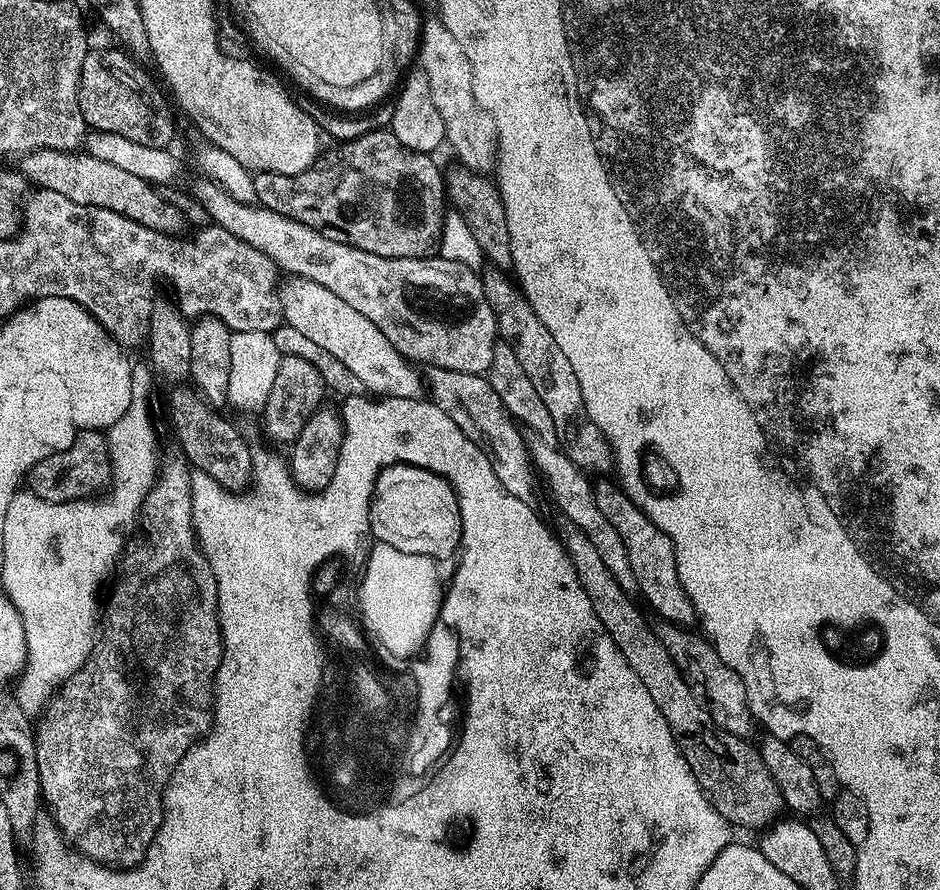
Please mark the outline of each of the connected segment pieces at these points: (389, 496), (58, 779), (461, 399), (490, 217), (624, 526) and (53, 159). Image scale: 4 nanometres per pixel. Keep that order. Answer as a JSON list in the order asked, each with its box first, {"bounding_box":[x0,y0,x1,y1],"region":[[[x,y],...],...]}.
[{"bounding_box":[374,460,460,554],"region":[[[391,460],[380,464],[378,470],[374,492],[376,534],[398,548],[412,552],[418,550],[418,546],[424,546],[424,552],[430,554],[448,554],[456,548],[460,524],[448,484],[444,484],[432,468],[414,460]]]},{"bounding_box":[35,471,224,870],"region":[[[187,471],[161,473],[159,480],[144,499],[142,524],[143,520],[148,541],[138,545],[129,556],[127,553],[119,565],[118,575],[115,577],[116,585],[113,586],[112,593],[109,596],[107,593],[106,596],[106,607],[102,612],[102,639],[98,647],[93,655],[87,657],[84,667],[63,685],[60,692],[47,705],[42,716],[44,721],[41,724],[39,721],[35,729],[40,791],[43,801],[56,811],[55,825],[77,851],[91,857],[92,860],[99,860],[108,866],[119,866],[124,870],[135,868],[148,855],[148,847],[156,839],[156,832],[164,822],[165,784],[168,783],[178,762],[182,762],[182,758],[190,751],[192,745],[209,735],[212,727],[216,671],[224,653],[224,639],[220,633],[220,619],[216,613],[218,590],[214,582],[214,570],[210,570],[210,562],[206,562],[206,558],[201,554],[200,546],[196,543],[196,532],[192,529],[192,488]]]},{"bounding_box":[426,368,542,505],"region":[[[428,368],[426,388],[432,403],[446,410],[446,414],[454,418],[454,426],[458,426],[458,430],[462,430],[470,442],[485,452],[490,466],[494,466],[494,474],[498,474],[498,482],[502,482],[507,492],[514,494],[518,502],[535,505],[540,492],[542,496],[542,488],[538,483],[536,468],[532,465],[532,456],[528,453],[527,439],[523,433],[520,434],[521,429],[505,411],[487,378],[483,375],[462,374],[462,370]]]},{"bounding_box":[446,166,512,270],"region":[[[467,166],[447,169],[446,196],[455,211],[469,227],[470,234],[481,247],[483,257],[501,270],[512,268],[510,250],[510,226],[506,226],[506,206],[500,197],[500,189],[485,173]]]},{"bounding_box":[594,478,698,626],"region":[[[612,478],[597,479],[594,484],[598,510],[602,510],[602,515],[610,521],[610,526],[614,526],[614,530],[618,530],[622,537],[622,543],[626,546],[626,558],[630,558],[630,570],[634,570],[638,592],[644,595],[663,621],[681,626],[695,625],[698,620],[696,608],[678,578],[674,542],[615,479],[608,479]]]},{"bounding_box":[18,148,184,234],"region":[[[36,148],[19,157],[18,171],[25,176],[29,185],[36,188],[54,190],[70,202],[78,202],[87,208],[114,210],[150,230],[169,234],[179,233],[184,224],[184,216],[168,200],[159,196],[157,189],[148,181],[137,178],[127,170],[121,170],[110,162],[89,156],[80,150],[68,151],[62,148]]]}]

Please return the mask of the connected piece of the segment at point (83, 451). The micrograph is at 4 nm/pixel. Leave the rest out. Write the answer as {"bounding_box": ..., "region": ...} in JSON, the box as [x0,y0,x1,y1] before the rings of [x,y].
{"bounding_box":[26,428,112,504],"region":[[[91,428],[79,432],[66,450],[42,458],[28,471],[26,488],[29,493],[51,504],[65,504],[71,500],[87,500],[105,489],[112,478],[112,453],[107,435]]]}

